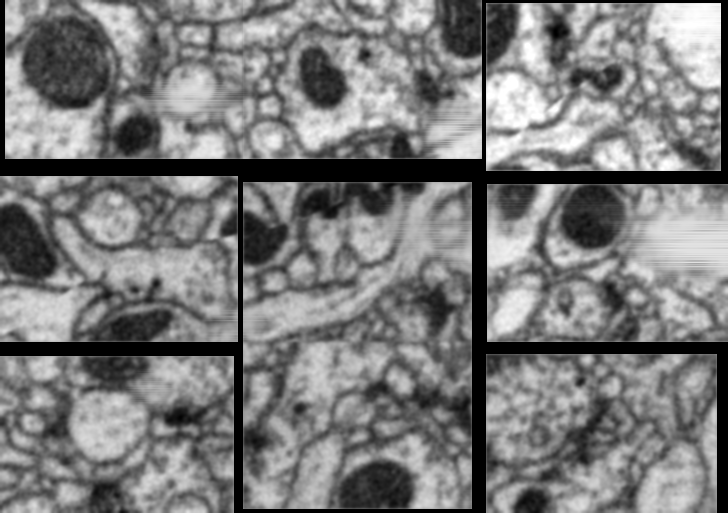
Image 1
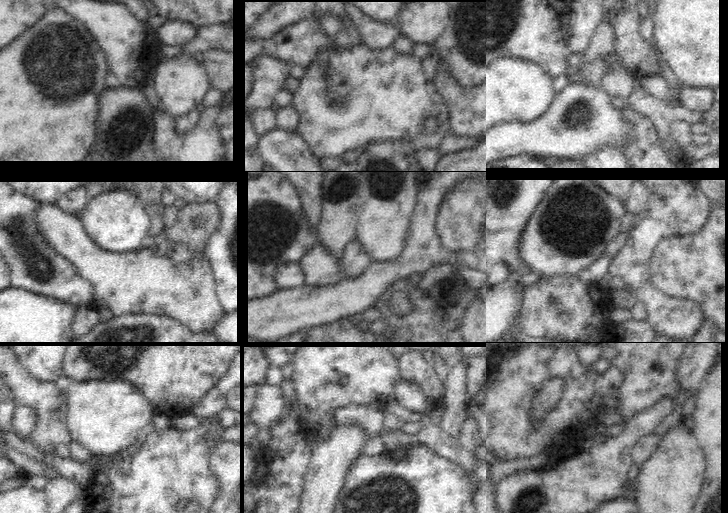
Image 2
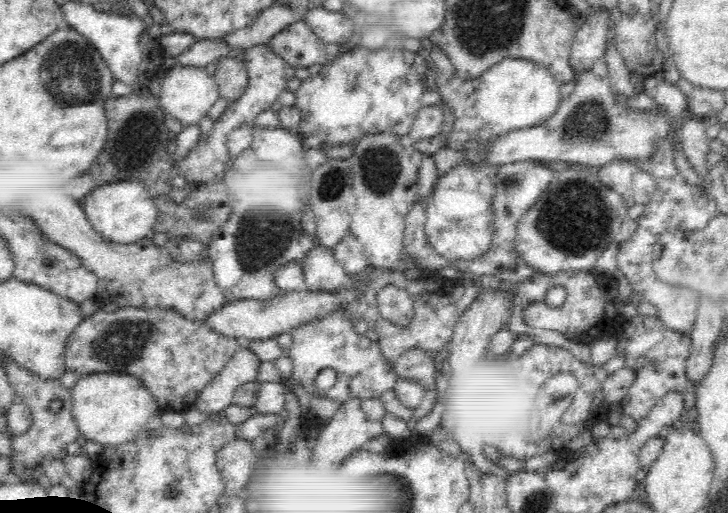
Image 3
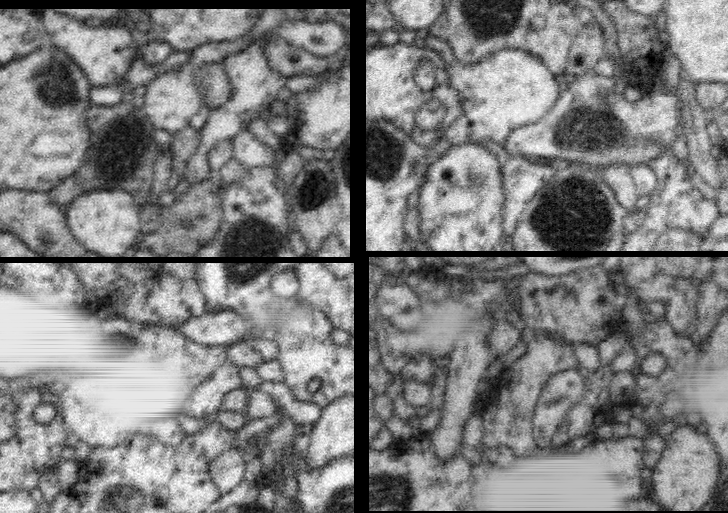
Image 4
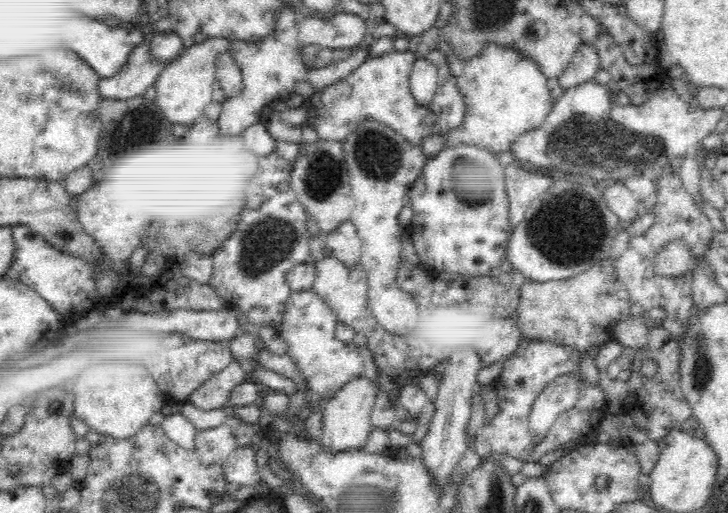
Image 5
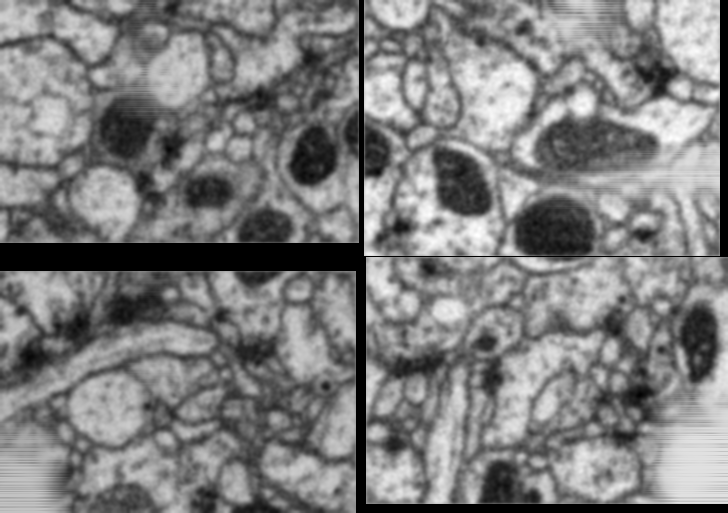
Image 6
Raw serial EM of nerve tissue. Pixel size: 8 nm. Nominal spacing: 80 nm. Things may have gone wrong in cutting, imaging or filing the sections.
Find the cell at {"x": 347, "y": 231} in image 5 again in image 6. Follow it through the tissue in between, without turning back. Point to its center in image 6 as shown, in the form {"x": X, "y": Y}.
{"x": 338, "y": 227}

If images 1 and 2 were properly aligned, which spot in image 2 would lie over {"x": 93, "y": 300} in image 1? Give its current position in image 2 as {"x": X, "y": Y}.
{"x": 84, "y": 310}

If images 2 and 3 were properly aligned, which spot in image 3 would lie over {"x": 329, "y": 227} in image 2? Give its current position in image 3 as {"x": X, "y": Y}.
{"x": 324, "y": 226}

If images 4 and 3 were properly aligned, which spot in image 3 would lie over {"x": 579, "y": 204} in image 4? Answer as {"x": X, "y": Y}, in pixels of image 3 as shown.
{"x": 578, "y": 210}

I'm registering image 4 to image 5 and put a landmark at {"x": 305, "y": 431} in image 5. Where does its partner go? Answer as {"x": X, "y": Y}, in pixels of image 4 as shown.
{"x": 294, "y": 437}

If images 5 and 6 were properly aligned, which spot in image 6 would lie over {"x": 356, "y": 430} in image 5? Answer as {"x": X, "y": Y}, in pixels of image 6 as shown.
{"x": 348, "y": 444}

